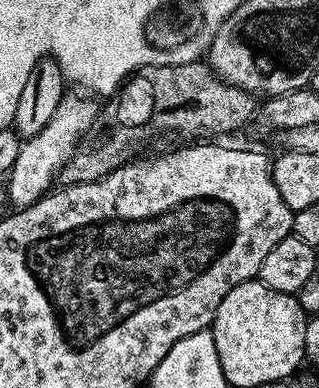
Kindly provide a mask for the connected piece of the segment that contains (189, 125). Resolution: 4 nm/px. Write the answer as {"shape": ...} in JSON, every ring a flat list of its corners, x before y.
{"shape":[[201,59,187,64,148,64,133,73,126,83,99,107,94,118,94,127,86,133,73,158,62,167,61,179,64,178,66,184,99,180,101,176,107,176,108,173,121,168,131,159,130,151,140,147,145,140,150,140,153,136,166,136,169,132,175,132,178,136,194,136,190,138,212,138,216,132,234,132,237,128,244,127,253,116,255,119,259,108,259,101,251,92,240,90,240,86,224,83,209,63]]}

